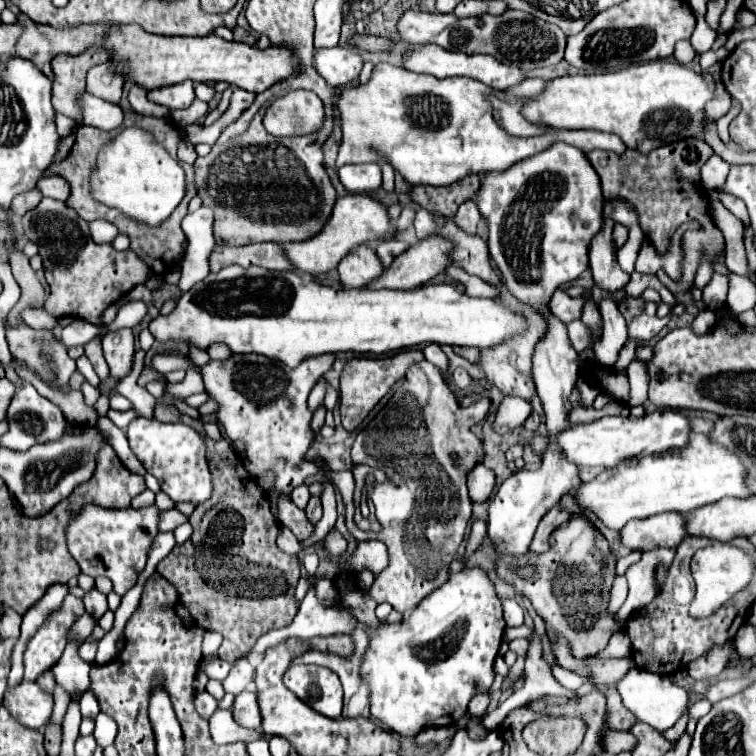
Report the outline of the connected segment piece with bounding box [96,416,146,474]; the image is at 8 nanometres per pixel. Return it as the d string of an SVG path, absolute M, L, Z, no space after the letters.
M102 416L102 418L98 418L98 422L96 422L96 428L104 434L104 438L106 438L106 442L116 450L116 454L118 454L118 458L122 460L122 464L130 470L130 472L136 472L136 474L144 474L146 470L142 468L142 464L140 464L140 460L134 456L134 452L130 450L130 446L128 446L128 438L126 438L126 434L118 428L118 426L114 426L106 416Z

